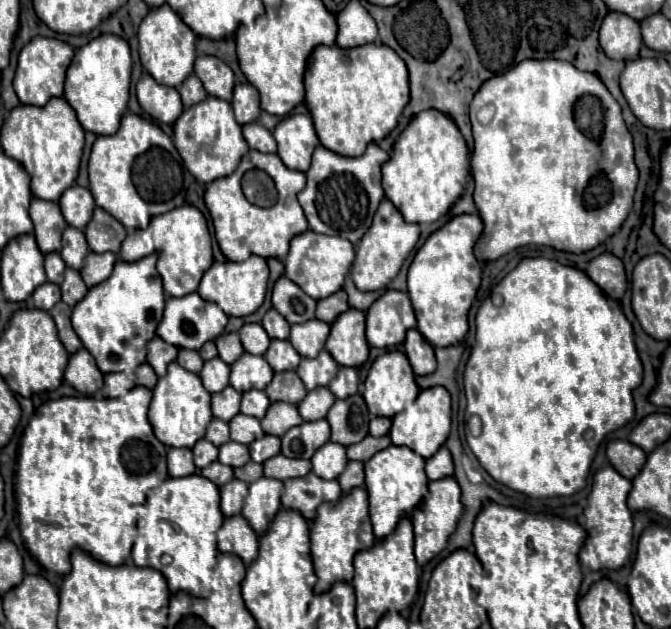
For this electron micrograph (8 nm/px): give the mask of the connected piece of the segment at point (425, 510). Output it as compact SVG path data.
M444 477L438 481L430 481L428 483L428 493L420 505L420 517L412 517L412 525L414 525L414 535L416 535L416 561L418 565L428 563L434 555L438 555L446 543L448 537L452 535L452 531L456 529L456 521L462 515L462 503L460 503L460 485L458 481L454 481L454 477Z

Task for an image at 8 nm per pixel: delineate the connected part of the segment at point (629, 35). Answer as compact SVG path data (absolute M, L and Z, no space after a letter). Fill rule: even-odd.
M610 11L600 29L600 45L610 59L636 59L642 47L640 25L626 13Z

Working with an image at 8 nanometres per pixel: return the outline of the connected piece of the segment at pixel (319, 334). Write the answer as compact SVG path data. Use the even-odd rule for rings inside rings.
M320 319L304 321L302 325L292 325L290 343L302 357L316 357L318 351L324 347L326 337L330 333L330 325Z

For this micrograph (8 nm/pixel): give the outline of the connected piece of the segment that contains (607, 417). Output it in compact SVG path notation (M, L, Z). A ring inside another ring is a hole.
M526 257L512 269L496 287L493 287L482 307L476 315L476 343L470 351L470 359L464 371L464 391L467 399L466 413L477 415L482 419L482 432L478 437L468 436L467 442L472 453L478 457L480 465L502 485L530 495L530 497L556 497L556 495L572 495L586 485L588 469L594 459L594 453L602 439L626 425L634 417L634 399L632 389L636 389L642 381L642 363L636 353L632 325L620 309L620 303L606 297L584 271L576 267L562 265L554 259L546 257Z

